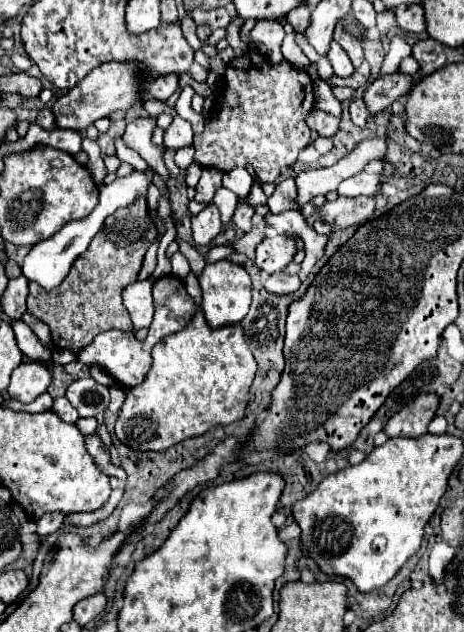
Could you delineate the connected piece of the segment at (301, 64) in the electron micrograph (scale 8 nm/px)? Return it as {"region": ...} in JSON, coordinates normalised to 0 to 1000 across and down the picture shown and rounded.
{"region":[[[621,52],[612,59],[612,68],[608,68],[608,87],[621,100],[629,100],[629,106],[642,106],[642,109],[664,109],[668,97],[664,90],[651,84],[651,78],[642,74],[642,68],[634,65],[634,52]]]}

